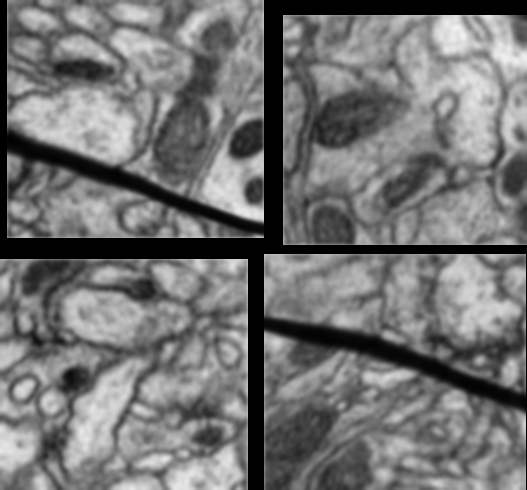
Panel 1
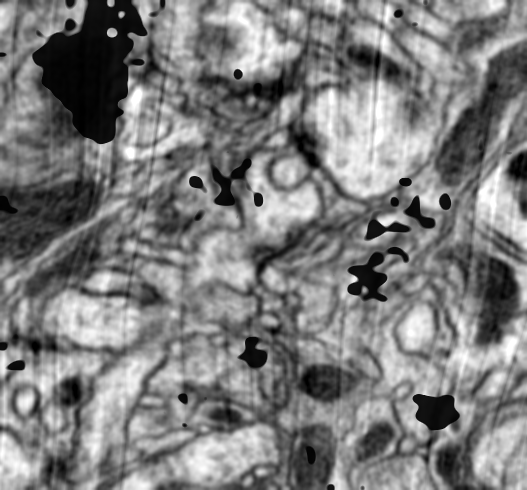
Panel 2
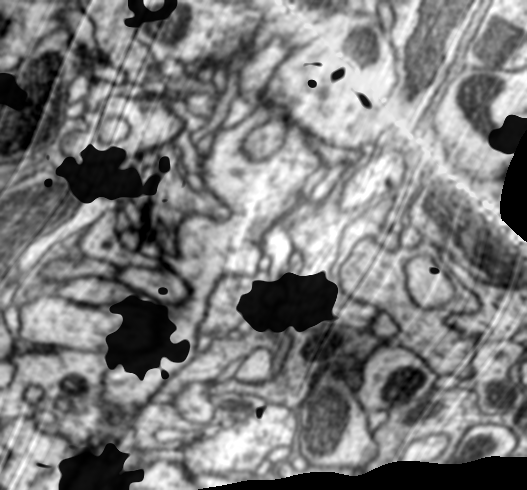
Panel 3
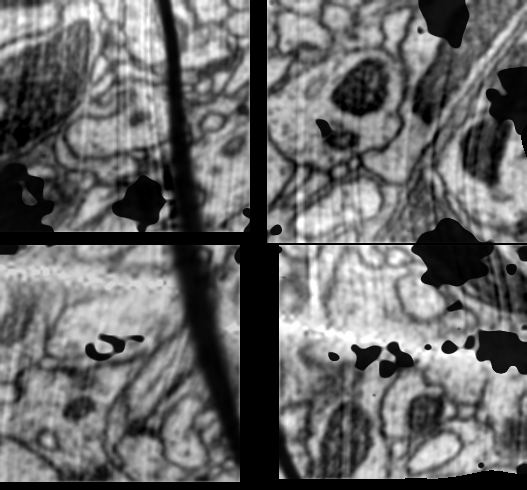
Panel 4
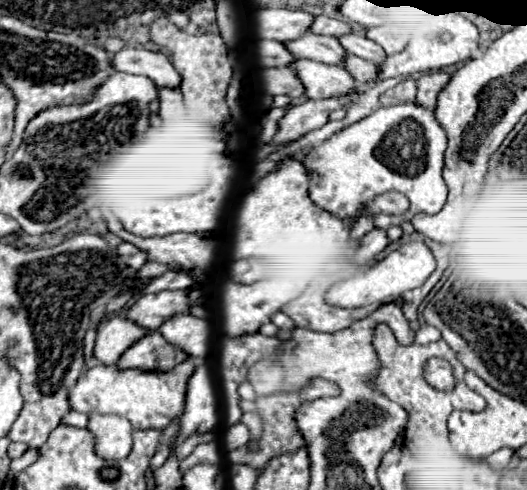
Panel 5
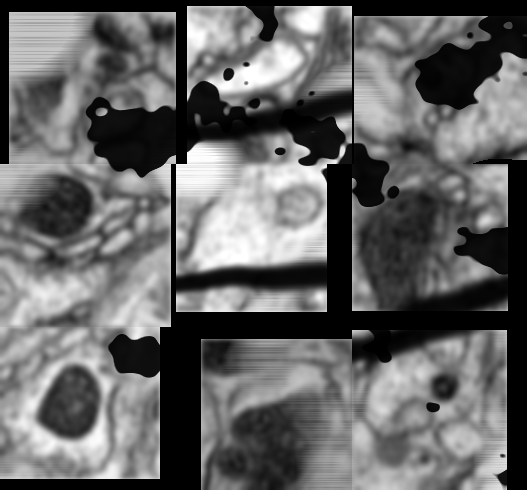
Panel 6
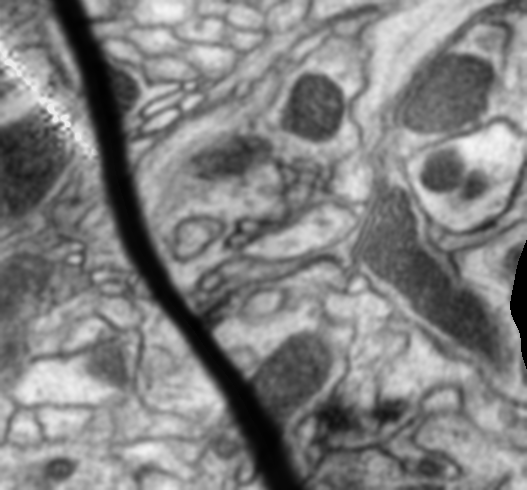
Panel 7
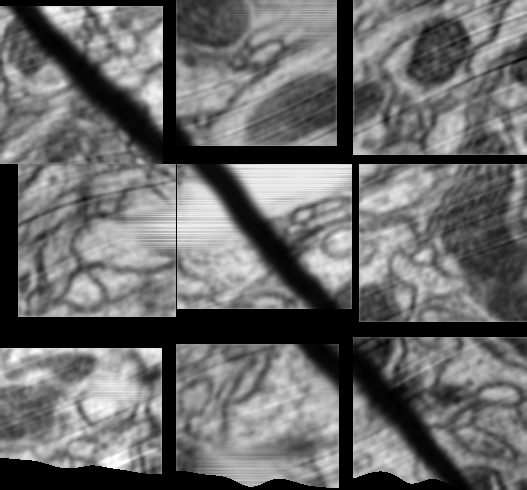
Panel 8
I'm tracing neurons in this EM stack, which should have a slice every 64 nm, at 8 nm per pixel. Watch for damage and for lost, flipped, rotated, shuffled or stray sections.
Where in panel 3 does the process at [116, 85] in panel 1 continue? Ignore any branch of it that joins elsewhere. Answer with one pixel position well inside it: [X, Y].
[357, 1]

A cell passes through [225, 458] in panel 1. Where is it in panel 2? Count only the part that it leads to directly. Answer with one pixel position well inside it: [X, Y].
[218, 460]

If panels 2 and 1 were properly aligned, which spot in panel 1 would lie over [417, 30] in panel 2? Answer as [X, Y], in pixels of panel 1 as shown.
[116, 23]

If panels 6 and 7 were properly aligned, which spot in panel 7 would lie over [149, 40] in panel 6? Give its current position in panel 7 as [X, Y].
[373, 418]

